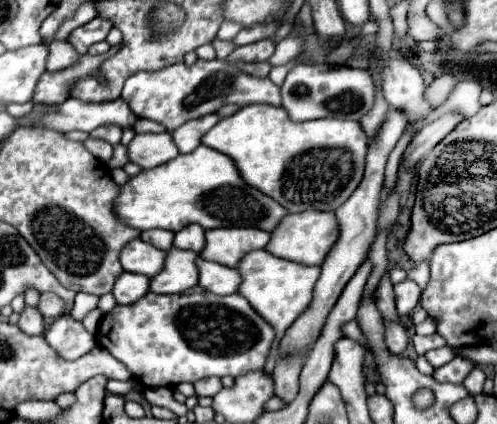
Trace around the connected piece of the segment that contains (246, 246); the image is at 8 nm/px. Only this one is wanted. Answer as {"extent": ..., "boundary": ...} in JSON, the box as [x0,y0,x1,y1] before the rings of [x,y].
{"extent":[201,228,271,268],"boundary":[[[215,228],[205,232],[207,244],[201,250],[205,260],[235,268],[251,250],[265,248],[271,234],[259,228]]]}

